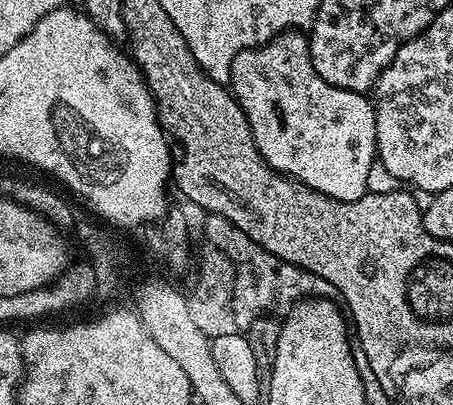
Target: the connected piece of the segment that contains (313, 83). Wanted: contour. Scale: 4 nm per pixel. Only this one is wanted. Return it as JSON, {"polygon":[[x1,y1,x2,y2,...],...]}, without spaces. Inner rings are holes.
{"polygon":[[303,30,283,31,262,47,238,53,230,69,230,90,246,117,258,153,275,171,343,203,353,203,369,194,367,177,372,163,378,159,373,100,367,94,336,87,318,77,318,69,310,61,308,35]]}

